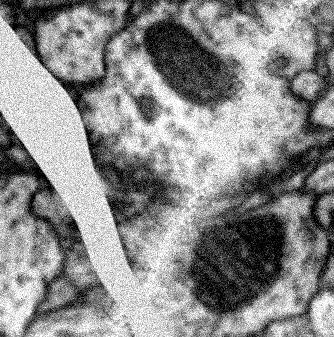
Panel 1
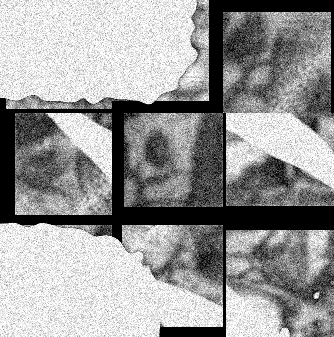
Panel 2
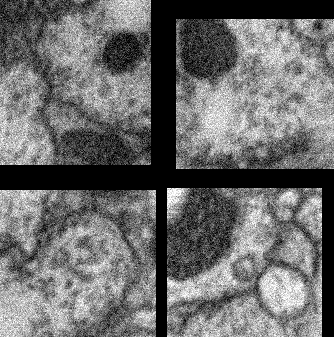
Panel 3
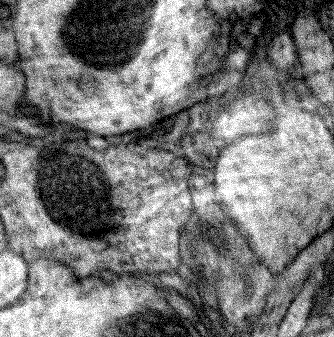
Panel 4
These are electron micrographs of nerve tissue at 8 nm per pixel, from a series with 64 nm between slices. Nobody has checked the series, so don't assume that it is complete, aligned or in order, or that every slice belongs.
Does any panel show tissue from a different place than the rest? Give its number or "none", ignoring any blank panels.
2

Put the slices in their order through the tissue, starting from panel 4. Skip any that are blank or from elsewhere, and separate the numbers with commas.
4, 1, 3

